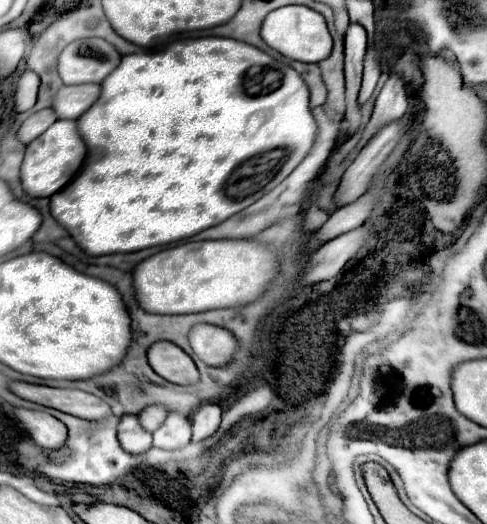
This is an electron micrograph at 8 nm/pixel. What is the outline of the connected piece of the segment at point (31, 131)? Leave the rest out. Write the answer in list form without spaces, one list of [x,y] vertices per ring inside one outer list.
[[[53,108],[39,110],[39,112],[31,114],[31,116],[23,122],[23,126],[19,128],[17,136],[19,136],[21,142],[29,144],[31,140],[35,140],[35,136],[41,136],[41,134],[43,134],[43,132],[45,132],[45,130],[47,130],[55,120],[57,120],[57,116],[55,116]]]

